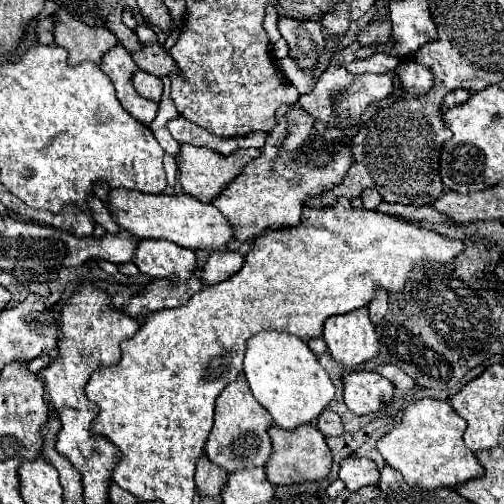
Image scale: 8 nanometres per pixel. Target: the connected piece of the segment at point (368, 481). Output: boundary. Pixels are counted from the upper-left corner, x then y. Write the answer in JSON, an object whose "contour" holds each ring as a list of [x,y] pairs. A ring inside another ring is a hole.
{"contour":[[[347,456],[339,466],[339,478],[349,490],[359,490],[361,486],[373,486],[379,482],[379,470],[373,460]]]}

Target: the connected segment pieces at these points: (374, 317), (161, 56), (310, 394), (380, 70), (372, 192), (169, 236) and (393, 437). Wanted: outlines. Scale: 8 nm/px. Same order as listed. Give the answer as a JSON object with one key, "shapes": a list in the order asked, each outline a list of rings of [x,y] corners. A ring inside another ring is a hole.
{"shapes":[[[[379,288],[367,308],[369,308],[369,318],[373,324],[383,320],[383,312],[387,312],[387,292],[383,288]]],[[[141,42],[141,48],[131,54],[133,62],[139,66],[139,70],[145,70],[157,78],[169,76],[171,70],[175,70],[175,62],[169,58],[167,50],[159,44]]],[[[267,330],[247,340],[243,372],[253,396],[261,402],[263,408],[267,408],[273,422],[285,430],[315,422],[315,418],[335,396],[335,386],[319,364],[317,356],[301,338],[289,332]]],[[[375,52],[369,58],[363,60],[353,60],[349,64],[343,64],[351,74],[363,74],[363,72],[375,72],[375,74],[385,74],[385,72],[393,72],[397,70],[397,66],[401,64],[401,58],[397,56],[389,56],[385,52]]],[[[369,188],[369,190],[363,190],[361,200],[363,200],[363,208],[367,208],[367,210],[375,210],[375,208],[381,204],[383,198],[379,196],[379,192],[377,192],[375,188]]],[[[125,188],[109,192],[109,212],[113,220],[137,238],[163,238],[191,250],[217,250],[233,238],[231,224],[211,204],[203,204],[189,194],[143,194]]],[[[423,398],[405,408],[401,422],[383,438],[379,438],[377,450],[391,468],[403,474],[409,486],[427,490],[435,490],[439,486],[455,488],[457,484],[469,482],[471,478],[483,474],[479,460],[463,442],[465,426],[465,420],[455,414],[449,402]]]]}

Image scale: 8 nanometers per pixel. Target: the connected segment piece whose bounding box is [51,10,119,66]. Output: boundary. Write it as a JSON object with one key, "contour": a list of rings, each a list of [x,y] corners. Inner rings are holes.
{"contour":[[[57,10],[51,16],[55,20],[55,44],[69,52],[69,64],[75,66],[83,60],[99,64],[99,58],[107,52],[107,46],[115,46],[117,36],[107,28],[87,26],[81,20],[75,20],[65,10]]]}

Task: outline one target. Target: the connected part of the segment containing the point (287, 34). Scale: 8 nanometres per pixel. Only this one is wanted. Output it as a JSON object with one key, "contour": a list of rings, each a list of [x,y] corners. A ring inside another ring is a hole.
{"contour":[[[279,16],[279,32],[289,44],[289,56],[303,68],[315,68],[325,52],[321,24],[315,20],[295,20]]]}

